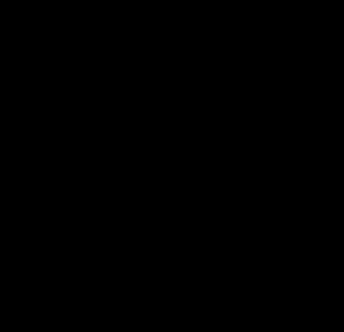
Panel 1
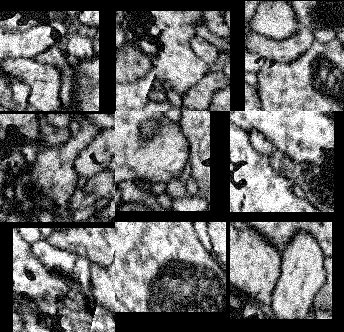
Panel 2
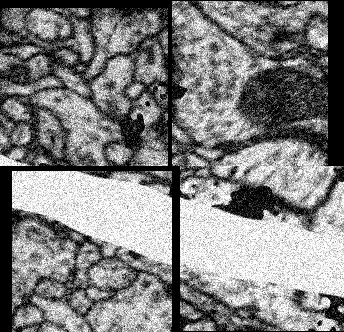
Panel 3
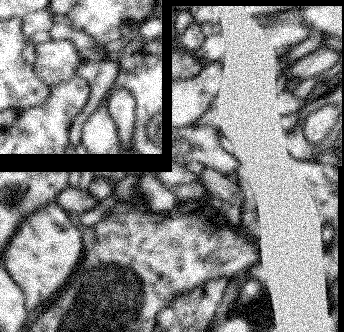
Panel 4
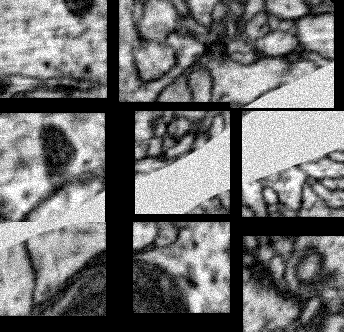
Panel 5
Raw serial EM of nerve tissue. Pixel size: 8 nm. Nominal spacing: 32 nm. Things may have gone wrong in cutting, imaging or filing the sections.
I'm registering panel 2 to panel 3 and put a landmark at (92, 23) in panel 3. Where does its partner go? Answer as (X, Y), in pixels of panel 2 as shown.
(33, 161)

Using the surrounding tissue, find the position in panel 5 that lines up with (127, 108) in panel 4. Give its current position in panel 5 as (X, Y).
(205, 84)

